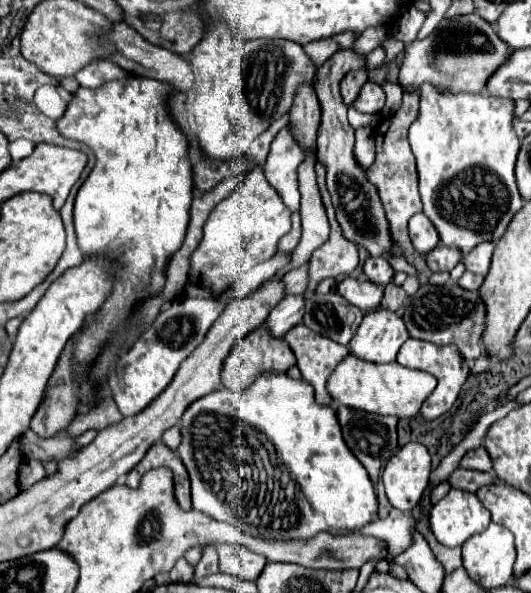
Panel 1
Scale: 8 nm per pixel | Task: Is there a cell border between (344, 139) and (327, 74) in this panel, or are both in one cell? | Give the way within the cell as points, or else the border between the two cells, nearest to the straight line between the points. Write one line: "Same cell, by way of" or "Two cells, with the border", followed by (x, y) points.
Same cell, by way of (329, 110)

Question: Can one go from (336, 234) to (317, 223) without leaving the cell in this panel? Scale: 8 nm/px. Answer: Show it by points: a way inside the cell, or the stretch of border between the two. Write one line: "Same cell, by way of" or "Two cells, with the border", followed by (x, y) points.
Two cells, with the border (310, 262), (312, 253), (328, 240), (331, 231), (318, 184)

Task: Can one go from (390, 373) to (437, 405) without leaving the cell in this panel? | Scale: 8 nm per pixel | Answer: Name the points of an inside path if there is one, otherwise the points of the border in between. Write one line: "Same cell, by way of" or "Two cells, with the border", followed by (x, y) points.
Two cells, with the border (396, 360), (400, 365), (431, 373), (437, 379), (437, 387), (424, 401), (419, 414)

